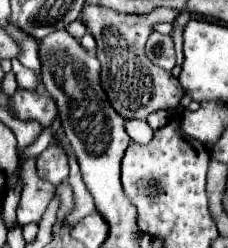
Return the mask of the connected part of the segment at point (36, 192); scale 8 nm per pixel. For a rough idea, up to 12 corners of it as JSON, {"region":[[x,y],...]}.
{"region":[[36,158],[22,164],[18,222],[38,224],[54,186],[36,178]]}

